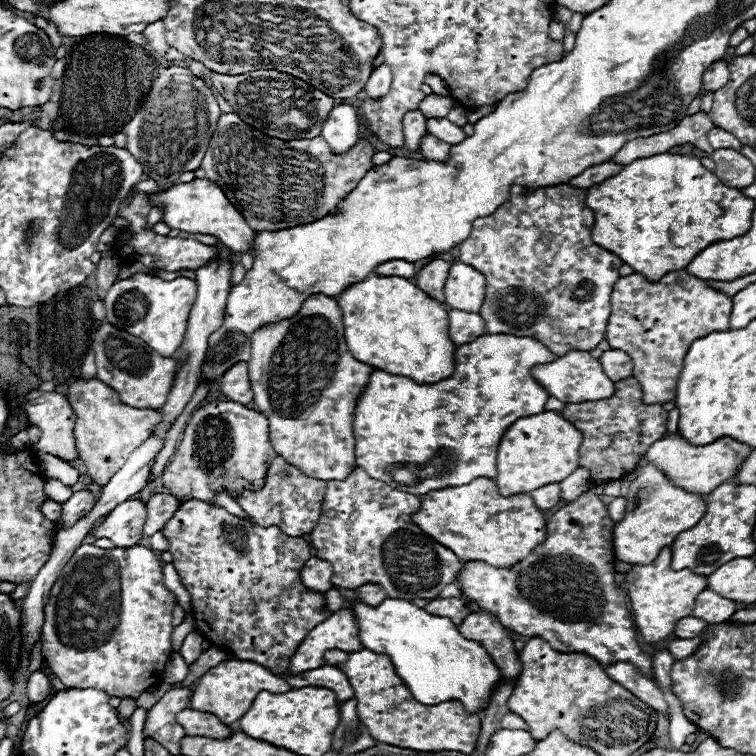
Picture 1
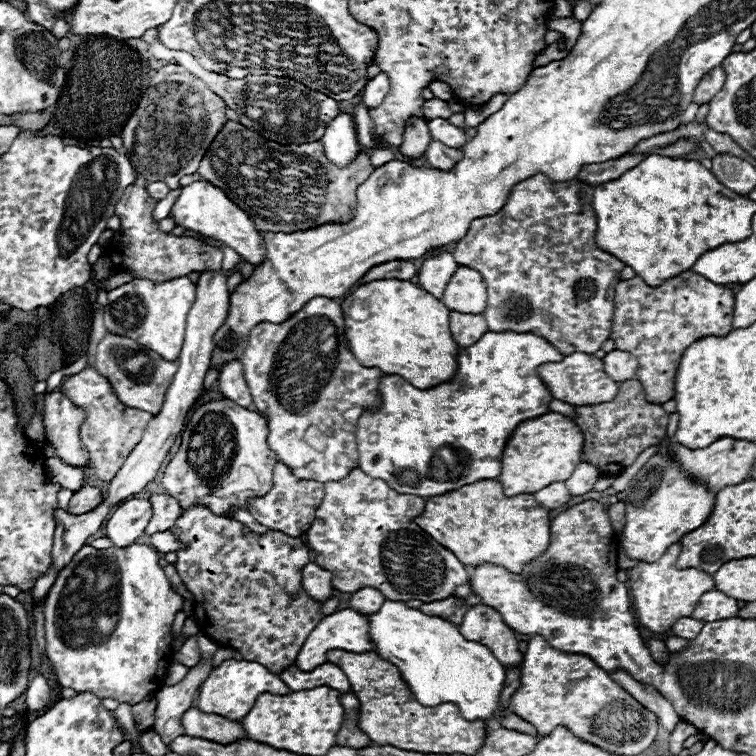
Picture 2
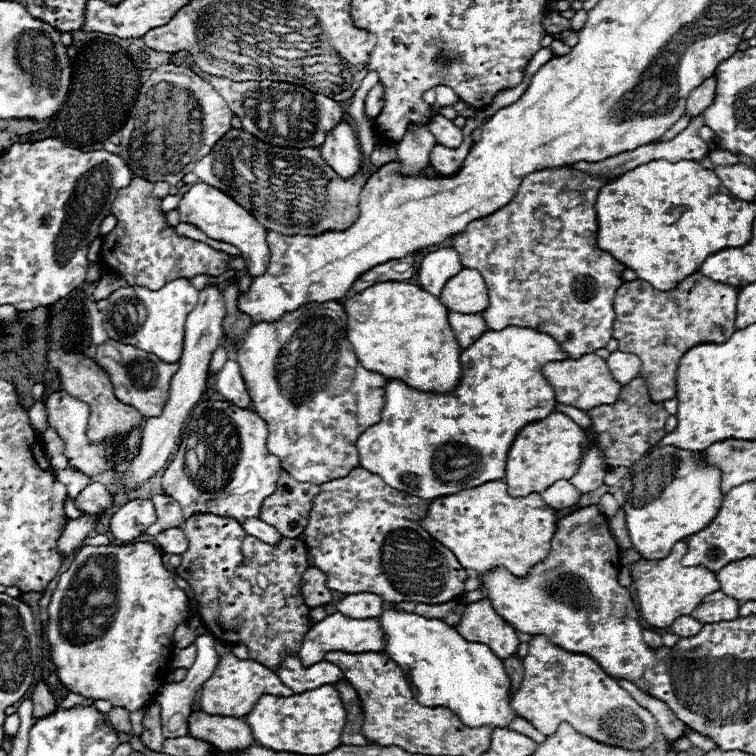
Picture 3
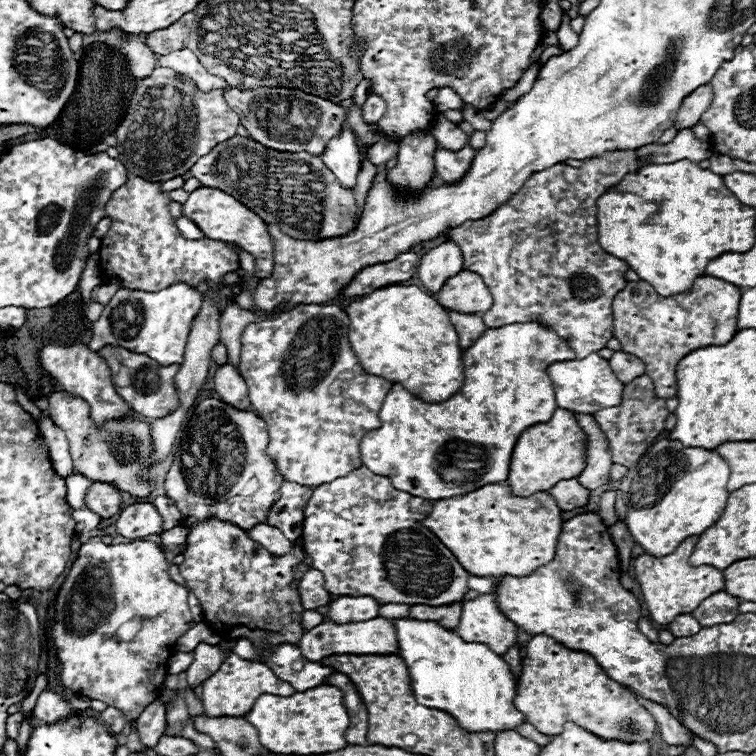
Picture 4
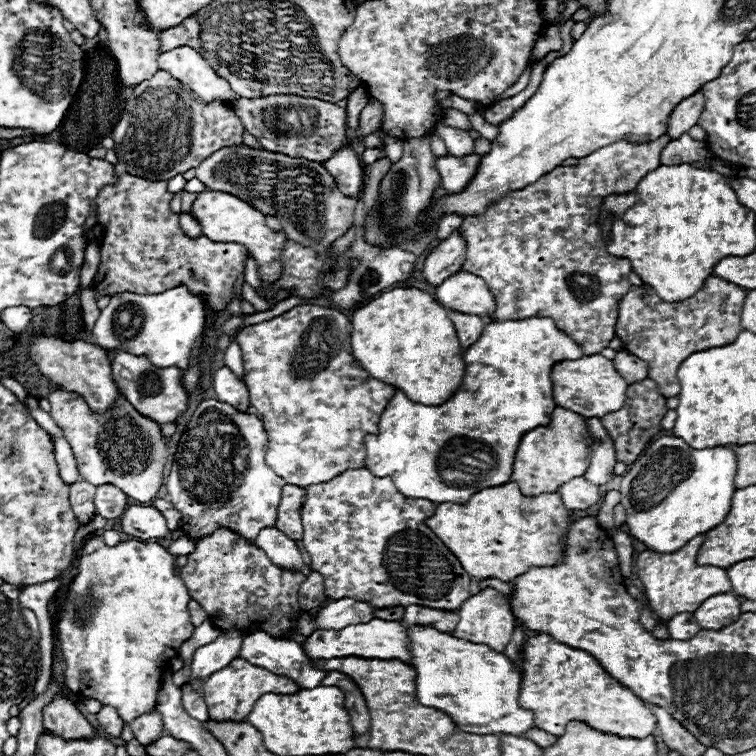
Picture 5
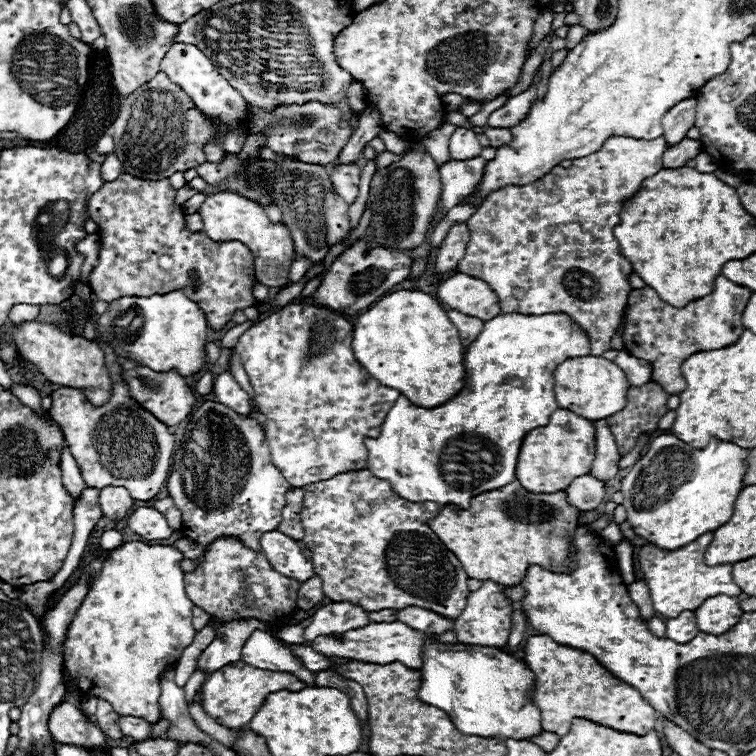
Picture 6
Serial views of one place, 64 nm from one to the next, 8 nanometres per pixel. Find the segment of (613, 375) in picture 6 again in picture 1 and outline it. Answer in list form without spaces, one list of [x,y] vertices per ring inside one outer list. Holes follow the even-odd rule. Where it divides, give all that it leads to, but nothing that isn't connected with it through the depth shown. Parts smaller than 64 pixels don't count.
[[[572,350],[548,364],[536,364],[532,368],[532,376],[546,388],[546,392],[566,404],[580,404],[580,402],[596,402],[610,398],[614,394],[614,382],[606,376],[598,358],[592,358],[588,352]]]

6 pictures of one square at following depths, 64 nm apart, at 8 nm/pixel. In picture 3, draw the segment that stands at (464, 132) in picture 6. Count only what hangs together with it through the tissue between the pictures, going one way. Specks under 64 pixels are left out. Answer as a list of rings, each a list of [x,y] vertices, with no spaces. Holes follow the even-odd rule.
[[[434,114],[432,120],[428,122],[428,130],[434,134],[436,142],[438,144],[444,144],[446,148],[458,148],[464,140],[462,136],[462,130],[448,118],[440,116],[440,114]]]

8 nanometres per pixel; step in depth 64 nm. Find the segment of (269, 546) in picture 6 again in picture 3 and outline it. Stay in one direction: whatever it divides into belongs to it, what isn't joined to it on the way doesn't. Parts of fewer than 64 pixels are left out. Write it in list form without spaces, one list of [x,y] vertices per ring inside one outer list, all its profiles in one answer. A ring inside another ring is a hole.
[[[246,520],[244,530],[250,536],[254,536],[254,538],[266,542],[266,544],[272,544],[272,546],[276,546],[282,540],[282,534],[274,526],[270,526],[270,524],[262,522],[262,520]]]

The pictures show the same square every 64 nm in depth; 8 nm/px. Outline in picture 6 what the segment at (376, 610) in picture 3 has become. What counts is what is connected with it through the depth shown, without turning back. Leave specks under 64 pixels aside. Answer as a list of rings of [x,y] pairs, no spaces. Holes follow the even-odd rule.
[[[330,602],[320,608],[304,628],[304,640],[310,644],[318,636],[328,636],[332,632],[346,632],[364,628],[368,624],[368,614],[348,602]]]

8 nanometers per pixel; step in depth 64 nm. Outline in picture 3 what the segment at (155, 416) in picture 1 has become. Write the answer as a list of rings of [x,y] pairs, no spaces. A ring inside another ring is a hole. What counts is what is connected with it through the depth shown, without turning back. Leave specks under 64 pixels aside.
[[[54,350],[46,354],[48,364],[58,372],[60,382],[64,386],[64,390],[76,398],[82,400],[90,406],[90,420],[88,420],[88,438],[92,442],[104,440],[104,438],[112,438],[112,436],[124,436],[128,434],[132,428],[140,426],[146,418],[134,410],[132,406],[120,402],[114,396],[114,388],[110,382],[110,376],[104,368],[98,366],[98,362],[94,358],[84,356],[82,352],[64,352],[64,350]]]

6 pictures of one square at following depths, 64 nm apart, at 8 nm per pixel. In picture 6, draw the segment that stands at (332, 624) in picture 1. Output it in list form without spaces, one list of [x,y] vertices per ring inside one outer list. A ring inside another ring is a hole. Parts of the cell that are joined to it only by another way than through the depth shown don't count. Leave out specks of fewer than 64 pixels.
[[[382,622],[382,624],[368,624],[358,630],[348,630],[342,640],[334,640],[330,636],[320,636],[310,644],[316,652],[324,656],[338,656],[338,658],[352,658],[368,664],[390,664],[402,662],[406,668],[420,670],[424,664],[424,634],[402,624],[402,622]]]

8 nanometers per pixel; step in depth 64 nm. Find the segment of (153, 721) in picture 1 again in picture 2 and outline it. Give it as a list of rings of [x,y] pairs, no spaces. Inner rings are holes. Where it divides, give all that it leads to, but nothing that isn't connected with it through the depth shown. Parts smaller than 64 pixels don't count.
[[[202,632],[196,634],[196,638],[198,638],[198,648],[200,648],[200,660],[198,660],[198,664],[190,668],[190,672],[186,674],[186,678],[184,678],[182,682],[178,682],[178,684],[174,684],[174,686],[162,686],[162,688],[158,690],[158,694],[156,694],[156,702],[158,702],[158,704],[156,704],[156,712],[154,712],[156,720],[154,720],[154,726],[152,726],[152,728],[154,728],[156,732],[160,732],[160,738],[164,740],[166,746],[168,746],[174,738],[186,734],[180,718],[182,718],[182,714],[184,714],[188,708],[192,708],[200,684],[208,678],[208,674],[210,674],[210,670],[212,670],[212,656],[214,656],[214,652],[216,652],[218,646],[216,646],[216,642],[214,642],[212,638],[208,638],[208,636],[202,634]]]

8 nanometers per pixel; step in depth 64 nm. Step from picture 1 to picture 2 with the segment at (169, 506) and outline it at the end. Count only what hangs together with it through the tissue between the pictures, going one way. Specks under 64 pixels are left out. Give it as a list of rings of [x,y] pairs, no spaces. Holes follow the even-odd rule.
[[[152,494],[150,504],[152,504],[152,520],[148,522],[148,526],[144,530],[148,536],[170,530],[176,524],[178,516],[182,514],[178,500],[174,500],[168,494]]]

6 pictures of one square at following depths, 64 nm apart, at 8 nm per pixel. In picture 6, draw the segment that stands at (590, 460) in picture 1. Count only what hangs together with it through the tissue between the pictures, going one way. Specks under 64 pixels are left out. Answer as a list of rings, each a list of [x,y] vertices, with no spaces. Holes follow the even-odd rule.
[[[656,382],[628,388],[628,404],[614,416],[606,418],[622,456],[634,448],[640,434],[652,434],[658,430],[658,420],[668,412],[666,400],[668,394]]]

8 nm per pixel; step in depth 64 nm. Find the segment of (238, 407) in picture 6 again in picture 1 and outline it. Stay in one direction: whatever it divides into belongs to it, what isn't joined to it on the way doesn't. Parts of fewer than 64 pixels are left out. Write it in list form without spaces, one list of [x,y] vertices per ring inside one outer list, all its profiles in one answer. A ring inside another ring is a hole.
[[[240,362],[240,364],[234,364],[232,368],[228,368],[220,376],[218,382],[220,382],[220,392],[224,396],[228,396],[230,400],[244,404],[244,406],[252,402],[252,388],[250,388],[250,380],[248,380],[246,362]]]

